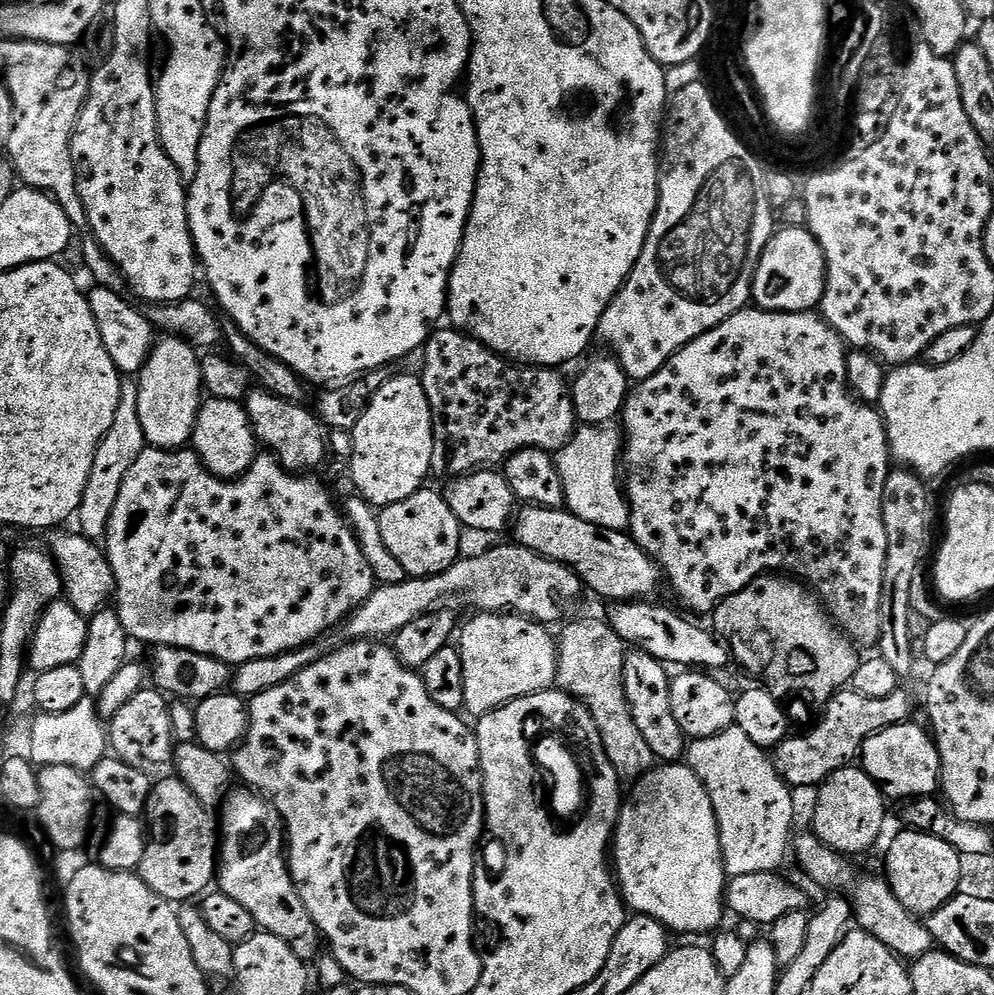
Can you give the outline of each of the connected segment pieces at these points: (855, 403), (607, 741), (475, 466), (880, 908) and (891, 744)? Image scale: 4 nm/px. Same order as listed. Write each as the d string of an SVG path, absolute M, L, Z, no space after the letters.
M749 306L726 318L726 322L714 326L714 330L682 346L682 350L673 354L658 374L650 374L650 378L639 381L629 391L622 413L622 432L626 437L622 464L626 469L627 531L636 545L655 560L666 584L676 591L677 598L689 608L689 613L712 613L724 599L738 594L751 580L757 580L765 573L791 574L811 585L828 615L849 640L860 646L879 645L882 582L886 570L882 490L890 471L890 449L883 416L873 405L857 400L848 386L847 357L844 340L815 311L768 312L764 308Z
M607 619L576 620L558 632L556 653L556 684L559 691L583 700L590 710L598 726L602 746L606 750L606 758L610 758L621 782L638 782L652 768L657 767L658 761L646 738L642 738L638 726L634 726L634 718L630 714L624 689L624 640L618 638L618 634L614 634Z
M440 326L433 331L422 349L423 356L422 383L430 402L434 426L433 477L441 476L441 481L447 482L458 476L488 470L503 465L515 452L527 448L540 448L543 452L555 454L566 447L576 433L578 421L570 384L559 376L556 368L505 360L491 352L481 340L451 326Z
M815 834L807 835L797 835L794 840L794 856L796 852L796 860L800 863L801 870L818 887L833 888L836 891L833 893L843 894L852 906L855 923L863 931L874 934L878 942L885 944L901 958L915 958L933 951L934 941L927 923L910 910L906 910L906 906L902 906L898 898L894 898L894 890L883 875L856 876L855 870L848 865L851 863L841 853L821 844Z
M916 722L895 724L876 732L864 743L860 751L860 764L881 786L887 799L913 800L933 795L939 789L941 758L935 739Z

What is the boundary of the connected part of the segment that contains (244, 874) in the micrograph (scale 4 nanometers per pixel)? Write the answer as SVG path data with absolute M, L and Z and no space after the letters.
M243 791L234 793L224 804L224 824L222 820L222 835L218 840L219 891L250 910L257 929L282 938L300 960L315 961L316 947L322 944L322 937L306 906L302 906L296 883L288 873L284 822L263 795Z

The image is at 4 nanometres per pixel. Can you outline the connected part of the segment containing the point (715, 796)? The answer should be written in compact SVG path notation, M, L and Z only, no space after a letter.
M735 726L722 730L718 734L714 734L710 738L702 738L701 740L692 740L686 748L686 763L689 768L694 770L694 774L698 774L698 778L702 782L702 786L706 786L706 790L710 794L710 802L714 806L714 814L718 818L718 830L720 831L720 849L722 850L722 858L724 859L724 871L729 877L738 874L762 874L763 872L776 872L779 864L783 862L784 855L789 855L790 841L793 839L792 823L796 820L796 804L792 801L794 795L793 789L780 777L780 771L776 769L775 759L765 749L759 748L754 742L750 742L750 737L745 734L741 728Z

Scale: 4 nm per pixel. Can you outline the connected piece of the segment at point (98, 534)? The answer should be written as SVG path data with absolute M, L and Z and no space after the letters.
M125 379L120 386L120 396L117 413L114 414L113 425L104 435L98 450L95 452L94 465L91 466L86 488L83 490L82 502L76 520L81 535L88 540L101 541L108 530L109 516L113 512L114 502L118 498L118 490L129 472L130 466L137 461L139 454L147 447L147 440L142 431L142 422L138 417L137 386L133 379Z

